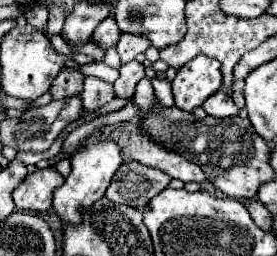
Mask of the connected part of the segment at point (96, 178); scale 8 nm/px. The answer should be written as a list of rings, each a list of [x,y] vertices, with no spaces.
[[[111,126],[105,128],[103,132],[105,140],[89,138],[85,144],[85,150],[71,156],[71,174],[65,178],[65,184],[55,190],[55,196],[53,196],[53,210],[59,216],[63,228],[69,224],[77,226],[83,222],[83,210],[87,210],[91,204],[95,204],[99,198],[105,196],[105,190],[113,174],[123,164],[121,148],[117,146],[117,142],[111,140],[111,132],[113,132]]]

